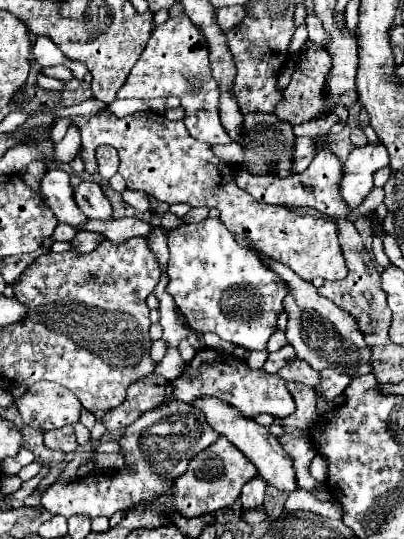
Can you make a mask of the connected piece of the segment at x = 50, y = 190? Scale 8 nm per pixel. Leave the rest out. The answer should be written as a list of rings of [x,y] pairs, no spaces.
[[[51,170],[39,182],[41,200],[55,212],[59,222],[67,222],[79,230],[79,226],[87,220],[87,216],[75,206],[71,198],[73,186],[69,182],[69,174],[65,170]]]

